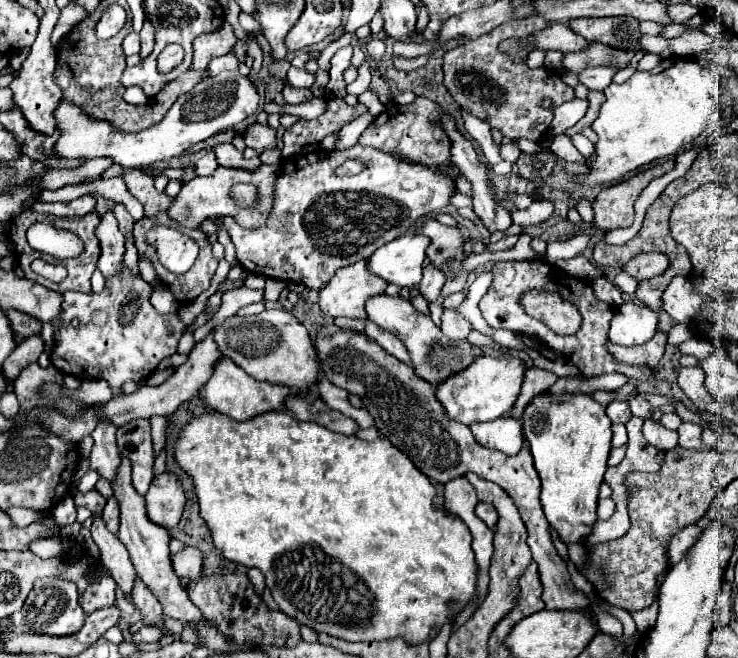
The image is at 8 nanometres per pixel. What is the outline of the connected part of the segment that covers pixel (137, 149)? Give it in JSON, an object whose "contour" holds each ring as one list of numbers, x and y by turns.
{"contour":[[226,70,214,78,210,76,204,78,190,92,178,96,178,100,170,106,164,120,160,120,158,124,152,124,150,128,138,134,122,134,114,130,108,122,92,120,78,106,62,100,60,106,56,108,56,122,58,122,56,126,60,130,60,140,56,142,54,150,56,154,64,158,108,156,114,160,114,164,122,164,128,168,140,168,144,164,150,166,154,162,178,158,186,150,190,150,194,144,218,132,234,128,236,124,252,116,256,108,258,108,258,90,254,82,248,76,242,76,238,70]]}

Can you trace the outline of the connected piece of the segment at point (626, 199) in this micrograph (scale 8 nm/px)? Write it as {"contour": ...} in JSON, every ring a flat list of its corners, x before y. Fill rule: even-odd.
{"contour":[[666,160,662,164,656,164,630,180,624,180,620,184,614,184,610,188,604,188,592,208,594,208,594,226,600,230,612,230,612,228,624,228,630,226,634,220,634,202,642,194,642,190,658,176,670,172,676,166,674,160]]}

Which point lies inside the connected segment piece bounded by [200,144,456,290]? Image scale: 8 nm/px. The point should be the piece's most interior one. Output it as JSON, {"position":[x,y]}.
{"position":[319,223]}

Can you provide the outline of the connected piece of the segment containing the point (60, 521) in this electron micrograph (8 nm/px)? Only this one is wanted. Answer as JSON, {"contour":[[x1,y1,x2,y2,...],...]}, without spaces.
{"contour":[[66,496,64,500,58,502,58,506,52,510,52,518,54,522,64,528,68,524,72,524,76,520,76,508,74,508,74,498,72,496]]}

